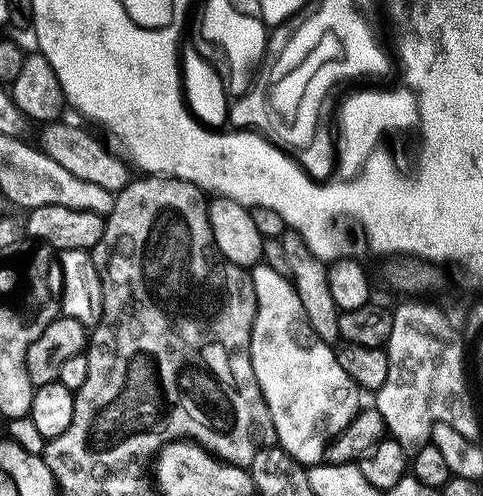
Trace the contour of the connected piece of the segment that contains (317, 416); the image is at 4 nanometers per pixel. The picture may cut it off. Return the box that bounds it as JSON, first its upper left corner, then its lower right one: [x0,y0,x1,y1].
[250,265,362,465]

